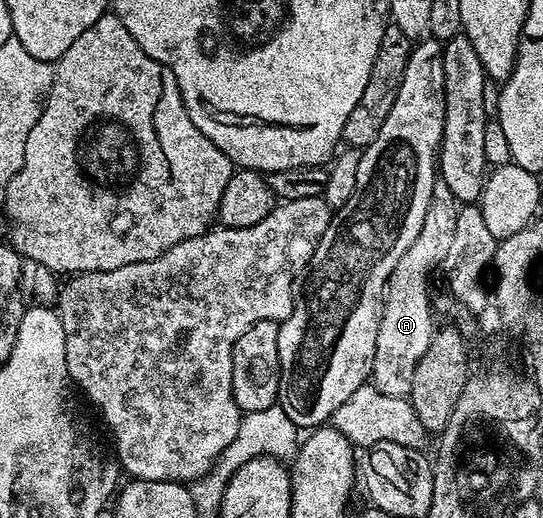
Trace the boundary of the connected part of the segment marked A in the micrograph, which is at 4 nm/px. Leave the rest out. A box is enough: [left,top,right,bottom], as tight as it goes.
[371,182,459,399]

